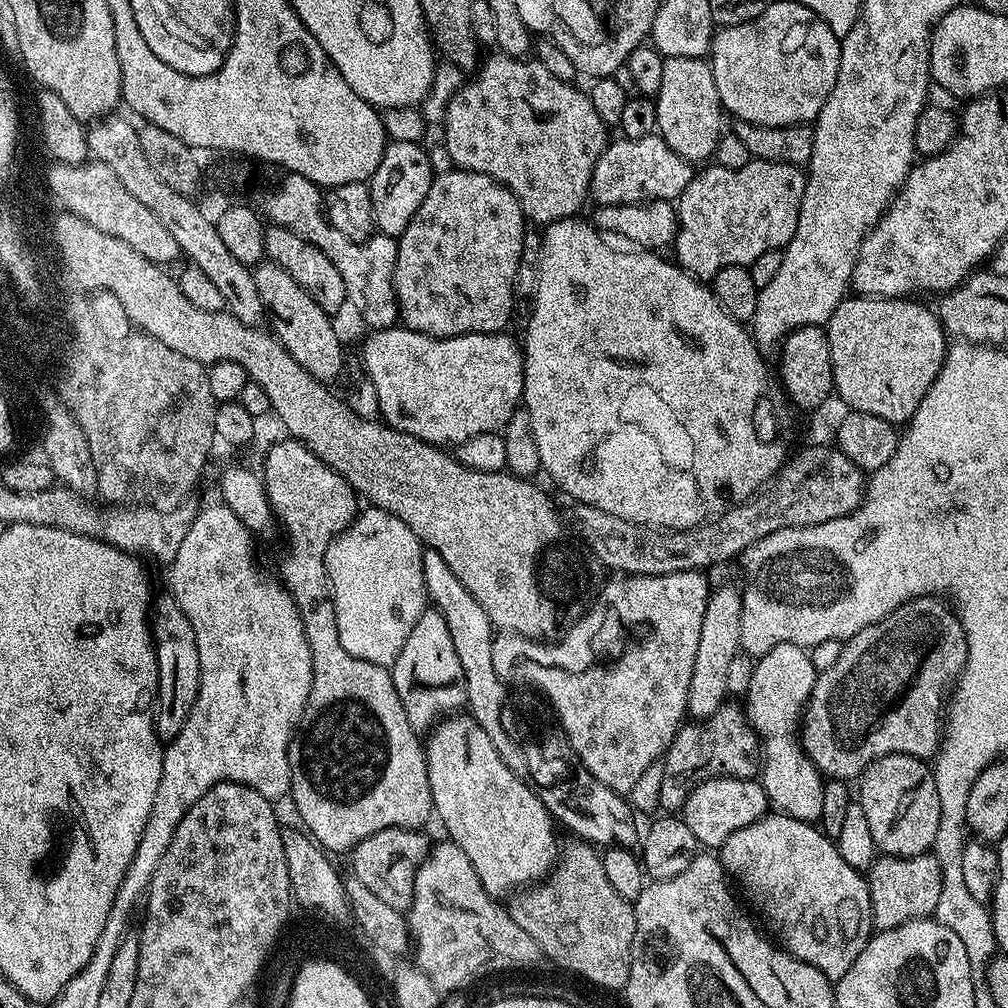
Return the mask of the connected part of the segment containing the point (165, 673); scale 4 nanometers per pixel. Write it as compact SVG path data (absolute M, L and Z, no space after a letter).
M170 594L157 595L154 600L154 615L150 620L152 639L158 658L158 690L156 691L156 736L161 742L178 738L194 702L198 698L200 685L200 663L198 662L198 642L190 618L182 614L182 606Z

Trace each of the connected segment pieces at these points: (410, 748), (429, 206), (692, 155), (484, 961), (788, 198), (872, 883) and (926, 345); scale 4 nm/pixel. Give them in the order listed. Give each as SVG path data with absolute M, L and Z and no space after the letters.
M291 438L283 439L278 441L265 454L262 479L266 486L266 494L272 503L272 511L275 512L277 521L282 525L282 532L288 535L288 553L285 554L284 561L280 564L278 576L284 588L291 594L298 606L298 614L302 618L302 626L306 630L308 641L310 642L310 650L312 651L312 685L310 686L310 694L308 695L308 704L304 708L303 730L297 731L296 735L292 738L292 745L288 748L288 761L290 762L290 770L292 771L290 801L292 800L297 814L300 815L301 822L299 821L299 823L303 825L308 835L321 848L332 854L337 854L336 852L348 854L351 853L358 842L370 838L370 834L378 834L378 830L386 830L387 828L415 828L420 830L425 827L424 823L427 822L428 815L431 817L434 812L430 778L428 777L428 758L425 745L422 743L422 740L416 737L419 736L417 729L410 726L410 718L406 718L406 710L402 710L402 698L398 698L398 690L394 690L391 671L383 664L366 662L362 658L354 658L354 654L346 654L346 649L342 647L342 642L338 638L336 611L334 610L331 599L328 597L330 589L328 587L328 575L326 574L324 555L330 546L330 542L336 536L340 535L341 532L345 532L349 524L356 519L358 515L358 509L356 509L356 503L358 503L356 491L333 468L326 466L326 462L319 460L305 444L301 444L300 441Z
M467 170L441 172L435 177L426 194L422 198L422 206L418 206L418 214L410 218L410 226L398 237L398 258L392 275L392 285L396 291L396 305L400 307L399 319L403 327L412 328L415 332L425 332L427 336L461 336L471 332L502 332L509 326L508 319L512 316L512 296L517 295L516 275L520 269L520 259L524 256L524 233L526 221L524 211L514 198L514 194L503 184L486 174L478 174Z
M667 57L662 66L662 90L658 90L654 99L658 110L658 134L664 139L666 146L670 146L674 154L686 161L711 161L722 135L722 109L718 98L718 86L714 86L711 63L704 58L691 60Z
M451 842L433 843L428 856L416 875L414 882L414 898L406 909L408 931L411 943L416 948L415 967L422 969L430 978L430 982L441 994L451 994L467 989L468 980L472 980L491 960L509 960L512 964L536 964L542 960L538 942L510 918L507 907L500 908L497 901L482 886L474 866L470 866L470 858L466 858L462 846Z
M753 159L746 166L742 166L742 170L726 170L719 166L704 166L704 168L693 175L690 186L686 186L686 190L682 190L682 194L678 197L676 209L676 238L674 241L674 249L676 248L675 263L679 264L685 272L695 276L697 280L705 282L711 281L712 277L718 274L720 268L726 266L738 266L739 264L751 266L758 258L762 258L762 254L767 252L775 252L783 250L790 242L790 238L794 238L794 230L798 226L798 210L802 206L802 194L804 193L804 181L806 172L803 167L794 164L783 164L782 162L770 162L769 160Z
M931 854L881 855L868 869L866 879L872 903L872 923L882 932L911 920L931 917L938 906L938 897L942 891L942 868L938 866L938 858Z
M849 295L830 314L826 331L830 342L832 363L832 387L835 395L845 404L845 409L862 414L874 414L874 418L886 418L886 422L903 426L918 410L918 402L926 398L926 390L944 369L944 356L950 344L939 315L932 312L916 298L885 298L882 296Z

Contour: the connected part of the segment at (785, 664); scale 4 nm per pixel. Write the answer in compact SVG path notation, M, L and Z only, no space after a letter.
M779 644L766 654L762 654L754 663L754 674L750 677L750 686L742 707L748 717L748 724L760 737L762 745L762 783L764 793L768 796L769 805L775 811L790 818L798 818L807 824L819 821L822 814L822 790L825 777L810 762L810 758L800 745L799 733L804 715L804 707L808 704L810 694L814 690L814 682L818 675L814 662L808 657L809 649L799 648L796 644Z

